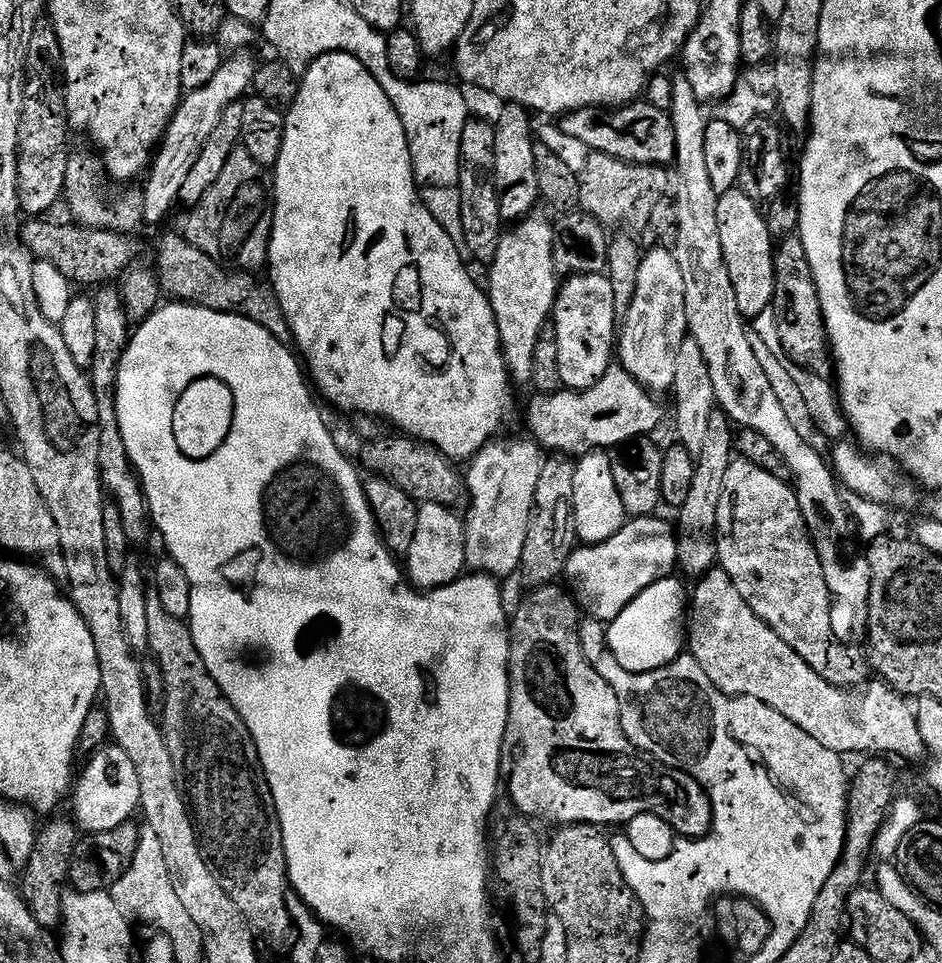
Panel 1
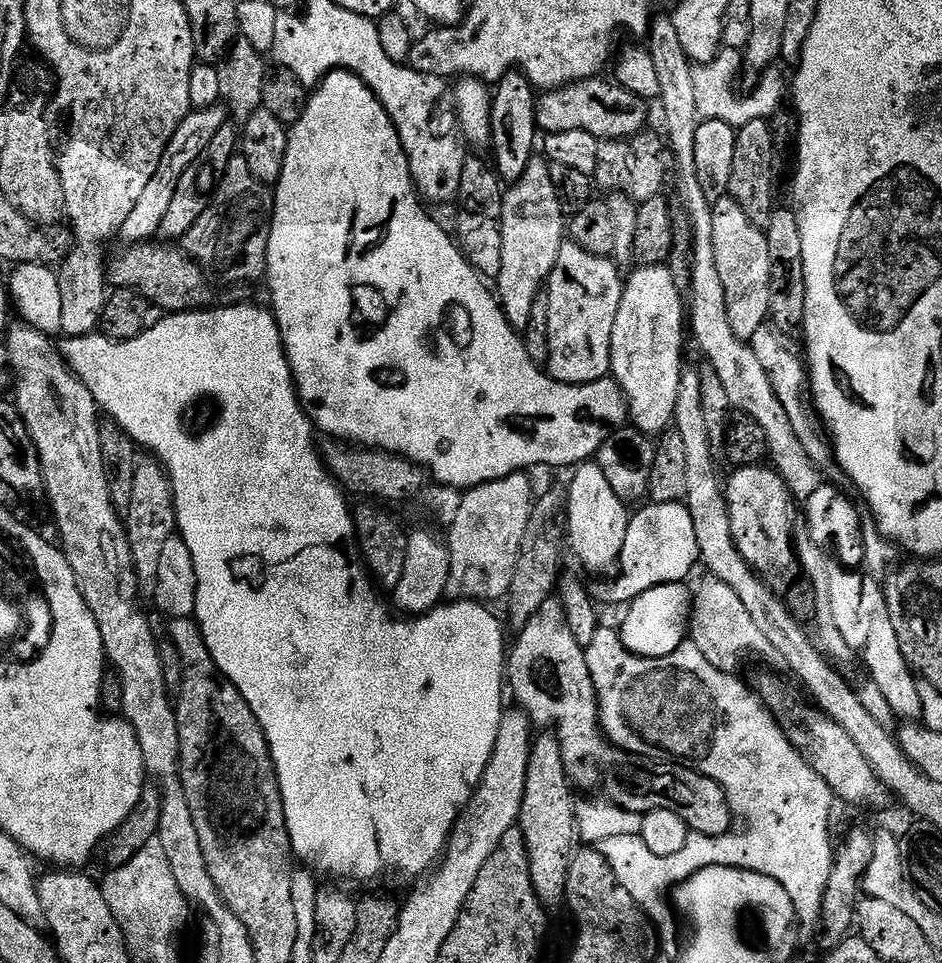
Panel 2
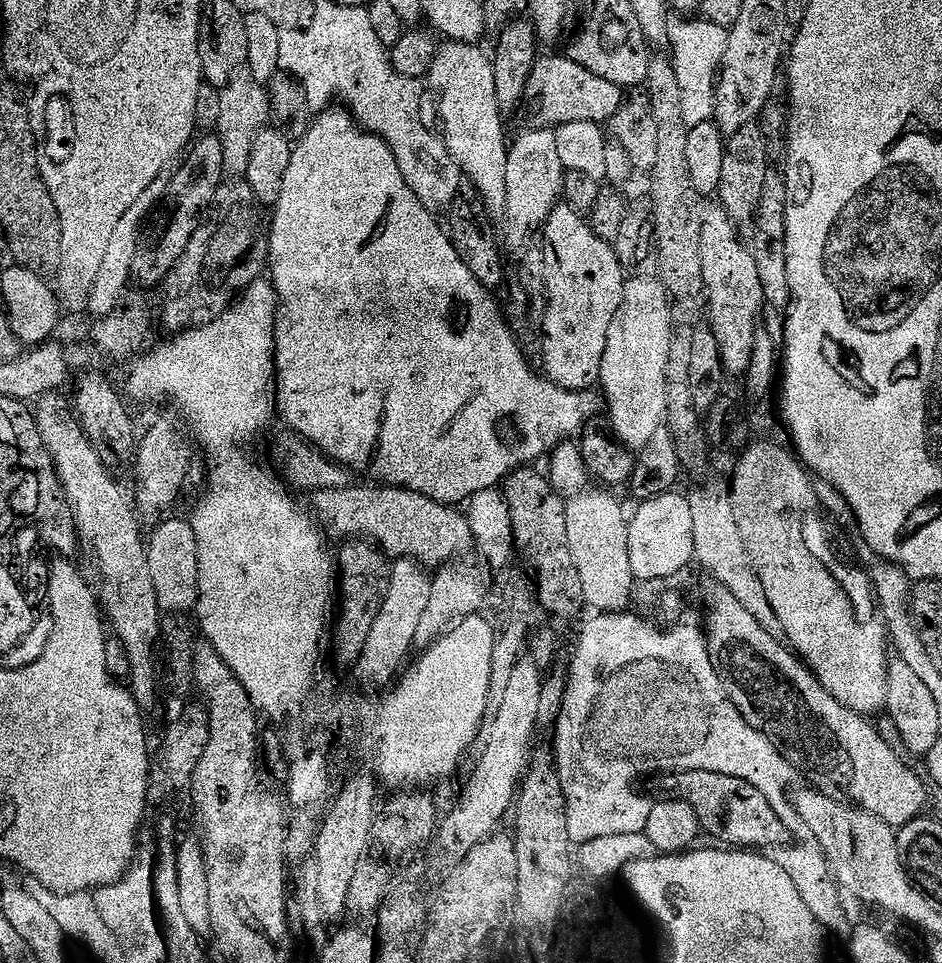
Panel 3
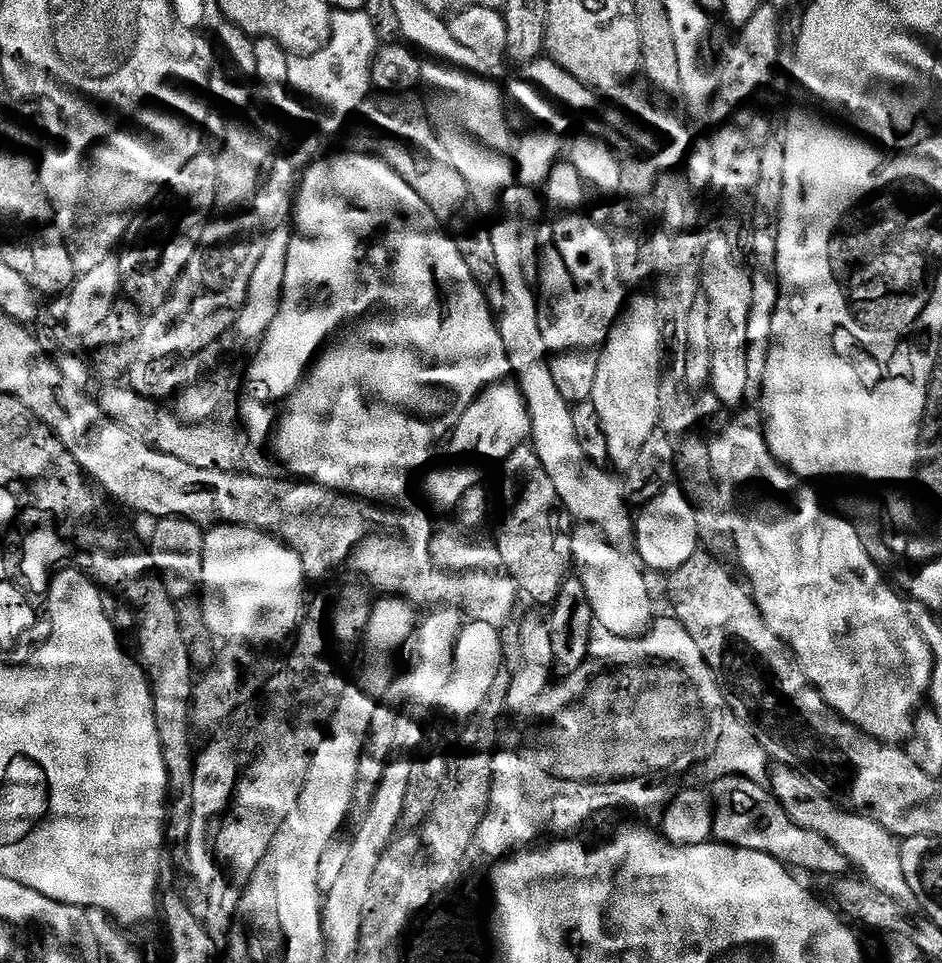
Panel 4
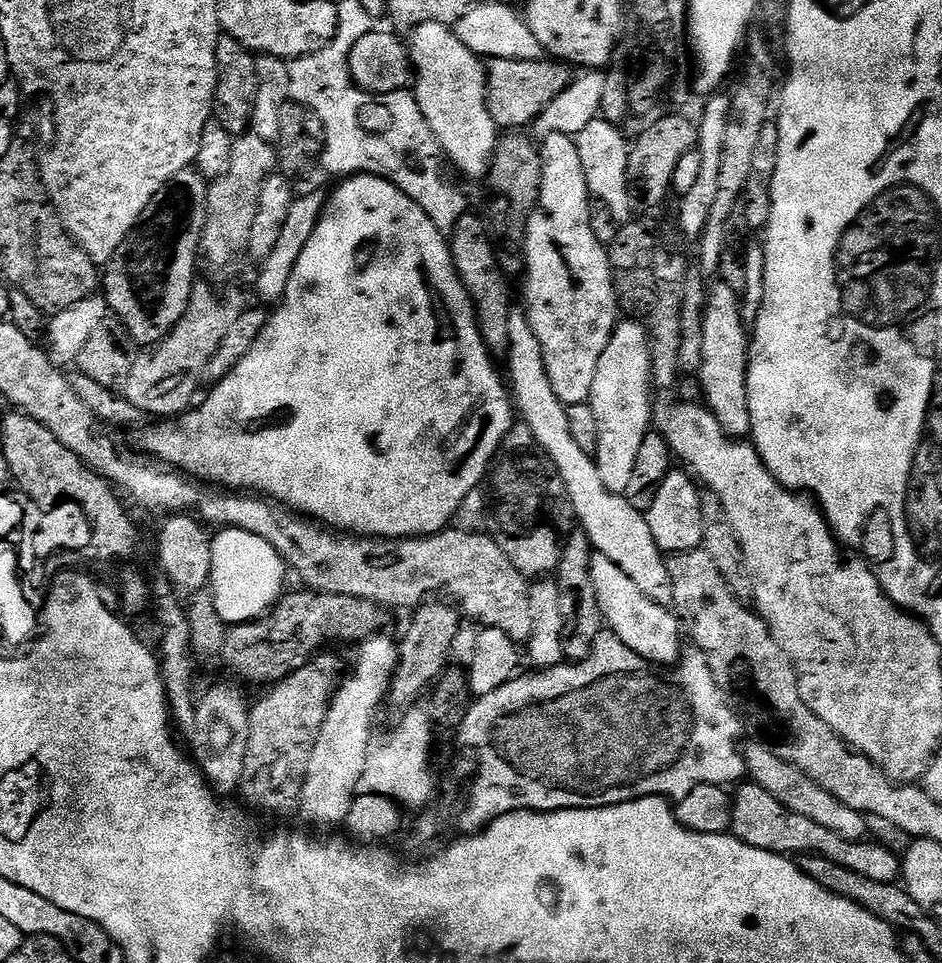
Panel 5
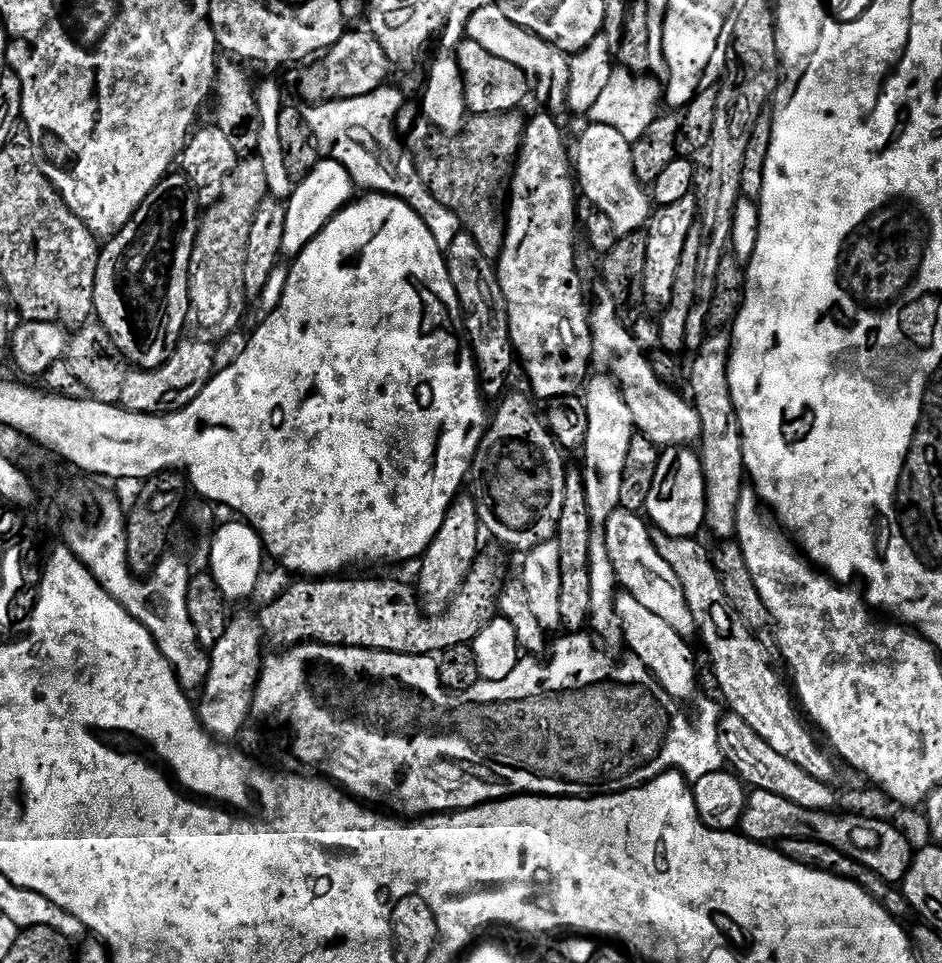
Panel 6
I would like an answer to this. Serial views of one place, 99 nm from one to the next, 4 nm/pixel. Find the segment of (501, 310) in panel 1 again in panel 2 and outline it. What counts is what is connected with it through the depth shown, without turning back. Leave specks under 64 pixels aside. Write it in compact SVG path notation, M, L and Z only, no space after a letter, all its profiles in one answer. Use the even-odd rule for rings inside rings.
M533 158L522 178L511 181L504 192L502 202L502 270L495 277L494 288L498 293L500 309L508 323L517 330L523 330L526 322L530 322L530 309L534 306L534 298L541 295L547 285L548 276L554 270L558 260L558 250L566 243L566 213L558 198L558 190L554 186L554 178L550 178L549 161L544 158Z

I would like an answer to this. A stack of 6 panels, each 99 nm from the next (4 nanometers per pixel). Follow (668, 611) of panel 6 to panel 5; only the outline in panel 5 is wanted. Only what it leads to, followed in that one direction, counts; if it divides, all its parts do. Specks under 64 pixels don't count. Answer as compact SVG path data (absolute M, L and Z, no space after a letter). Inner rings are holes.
M522 310L509 311L508 325L507 379L510 381L515 411L554 462L566 486L568 502L579 527L587 534L592 548L599 555L610 558L610 562L614 562L614 566L618 566L618 570L622 570L622 574L626 574L626 578L630 578L630 582L634 582L634 586L638 586L646 598L665 606L671 605L672 583L666 556L654 542L654 534L650 534L647 515L641 509L630 506L621 493L606 490L602 478L598 478L595 459L589 452L582 450L578 442L574 442L574 434L570 434L567 407L550 386L542 350L538 346L538 338L534 338L527 314Z

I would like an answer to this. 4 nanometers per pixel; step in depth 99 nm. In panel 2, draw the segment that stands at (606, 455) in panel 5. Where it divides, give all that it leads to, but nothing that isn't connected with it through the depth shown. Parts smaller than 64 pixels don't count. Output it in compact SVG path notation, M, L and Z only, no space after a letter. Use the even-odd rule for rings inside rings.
M655 264L649 268L637 267L635 271L624 281L622 306L618 306L618 318L614 318L610 376L624 391L624 397L628 400L628 415L636 431L660 434L673 423L674 402L678 402L684 336L686 340L686 302L674 282L671 267Z

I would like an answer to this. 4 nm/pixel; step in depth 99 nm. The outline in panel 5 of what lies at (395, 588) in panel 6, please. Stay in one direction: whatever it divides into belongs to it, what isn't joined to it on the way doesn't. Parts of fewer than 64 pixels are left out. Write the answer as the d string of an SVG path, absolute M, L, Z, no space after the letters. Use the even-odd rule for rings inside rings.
M300 590L304 592L285 591L280 599L272 605L270 611L258 620L250 620L247 624L231 625L226 631L222 663L236 676L245 680L243 683L264 684L271 686L279 680L295 672L302 664L308 663L317 655L316 652L324 644L327 636L337 636L340 640L356 640L363 642L369 636L379 633L381 605L372 600L362 598L350 598L338 594L326 594L325 592L314 592L311 590Z

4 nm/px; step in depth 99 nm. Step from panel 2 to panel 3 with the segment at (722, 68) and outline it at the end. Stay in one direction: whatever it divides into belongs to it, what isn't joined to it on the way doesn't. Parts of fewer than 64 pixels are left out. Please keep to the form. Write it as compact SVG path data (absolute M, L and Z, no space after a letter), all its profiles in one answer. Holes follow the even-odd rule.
M676 18L672 20L668 43L682 90L682 114L686 117L686 126L702 126L702 122L712 120L716 114L716 81L720 75L720 64L726 54L726 42L729 29L714 26L714 22L703 18ZM697 19L697 20L696 20Z

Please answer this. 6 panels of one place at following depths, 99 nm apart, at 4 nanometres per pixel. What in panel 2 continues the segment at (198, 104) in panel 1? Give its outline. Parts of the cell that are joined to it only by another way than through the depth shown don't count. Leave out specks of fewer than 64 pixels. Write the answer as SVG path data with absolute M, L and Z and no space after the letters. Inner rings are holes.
M224 106L197 108L189 112L188 117L178 126L174 138L170 138L170 142L162 154L162 162L158 162L158 170L154 170L154 178L150 178L146 191L139 196L134 210L130 210L126 222L122 222L119 239L124 240L125 245L148 242L159 237L162 218L178 190L178 181L181 180L182 174L186 174L190 162L194 162L194 158L198 158L198 154L202 154L202 150L206 150L206 146L210 146L214 134L218 134L218 130L222 130L222 126L229 123L229 120L230 113Z

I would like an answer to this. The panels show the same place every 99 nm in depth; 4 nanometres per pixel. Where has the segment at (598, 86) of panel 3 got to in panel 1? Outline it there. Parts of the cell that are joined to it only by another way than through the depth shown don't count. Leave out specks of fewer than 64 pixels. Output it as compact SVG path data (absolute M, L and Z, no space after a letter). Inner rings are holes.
M633 102L609 110L604 106L579 108L559 121L558 127L570 138L586 142L592 152L601 152L627 164L668 166L675 161L676 143L671 115L647 102Z

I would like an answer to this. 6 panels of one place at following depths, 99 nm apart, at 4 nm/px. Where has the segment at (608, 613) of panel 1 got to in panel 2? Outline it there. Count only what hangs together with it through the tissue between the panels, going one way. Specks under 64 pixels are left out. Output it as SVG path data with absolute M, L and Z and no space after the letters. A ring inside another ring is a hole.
M649 503L648 508L644 508L640 513L633 515L628 521L626 530L626 542L622 546L618 572L621 576L617 578L616 584L609 588L604 588L600 596L604 600L609 600L612 604L627 606L636 600L643 592L650 590L659 584L678 584L687 581L687 576L691 574L692 567L697 567L700 551L698 550L698 538L694 534L694 518L690 514L687 503L679 504L654 504Z

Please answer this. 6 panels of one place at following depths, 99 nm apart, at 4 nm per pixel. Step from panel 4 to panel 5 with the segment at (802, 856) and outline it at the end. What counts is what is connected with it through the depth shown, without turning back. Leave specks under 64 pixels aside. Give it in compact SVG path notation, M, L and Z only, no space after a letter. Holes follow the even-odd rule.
M751 782L744 783L739 785L741 788L732 796L730 832L737 840L758 850L777 854L825 856L830 858L830 862L838 862L838 866L846 866L846 870L854 870L858 874L866 874L866 878L874 878L874 882L894 884L901 879L901 857L895 856L890 849L883 848L880 844L871 844L868 838L845 840L842 834L826 830L826 826L818 826L818 822L782 806L782 802L778 802L774 794L762 790L762 786Z

